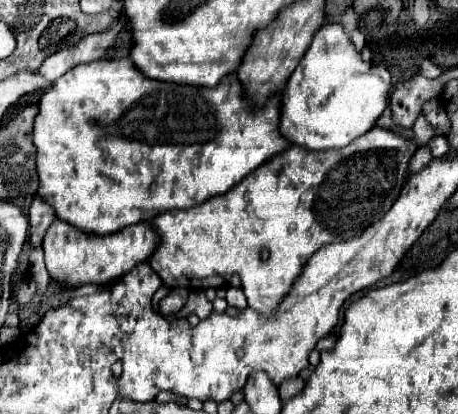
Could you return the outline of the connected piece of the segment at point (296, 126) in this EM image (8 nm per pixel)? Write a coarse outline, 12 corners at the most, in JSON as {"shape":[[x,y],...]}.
{"shape":[[323,25],[283,89],[281,135],[345,147],[389,107],[391,73]]}

